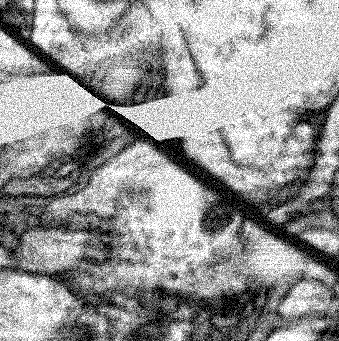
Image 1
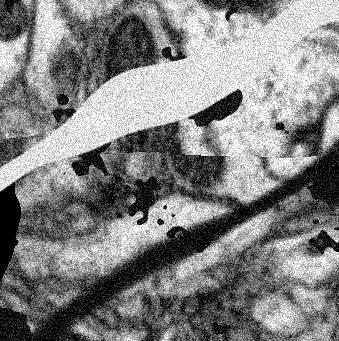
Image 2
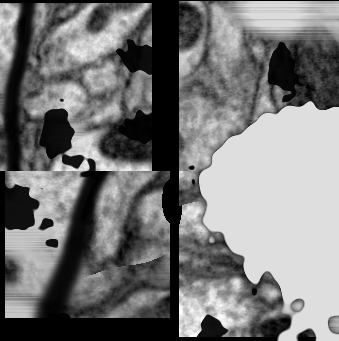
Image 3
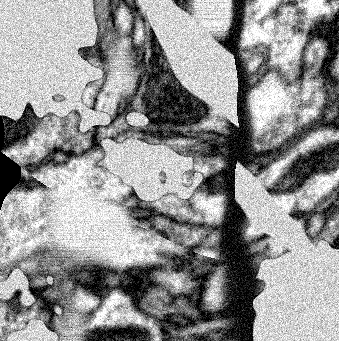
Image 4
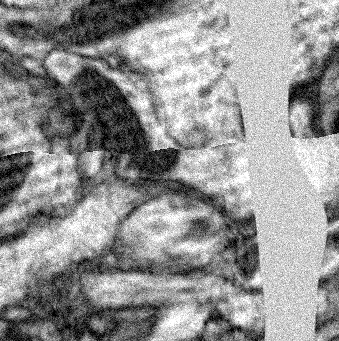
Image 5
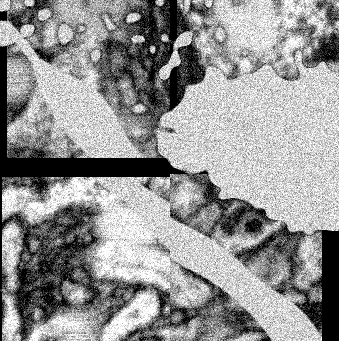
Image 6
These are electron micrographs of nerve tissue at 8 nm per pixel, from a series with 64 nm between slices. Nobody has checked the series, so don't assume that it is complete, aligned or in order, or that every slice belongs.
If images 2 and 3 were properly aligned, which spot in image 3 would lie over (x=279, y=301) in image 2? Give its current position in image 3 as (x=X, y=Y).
(x=74, y=89)

